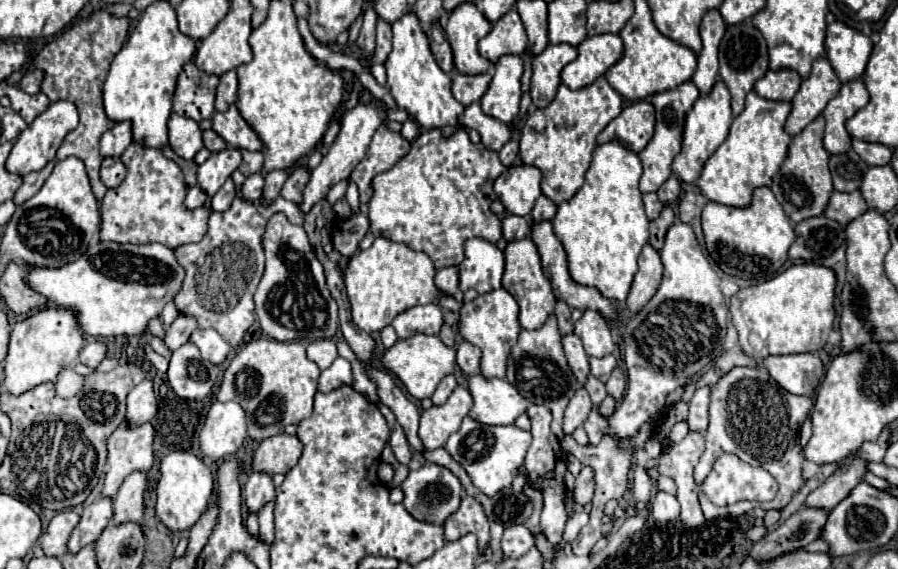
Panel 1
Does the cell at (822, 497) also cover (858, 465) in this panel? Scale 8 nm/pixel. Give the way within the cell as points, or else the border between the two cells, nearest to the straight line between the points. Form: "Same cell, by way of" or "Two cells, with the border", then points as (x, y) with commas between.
Same cell, by way of (838, 477)

